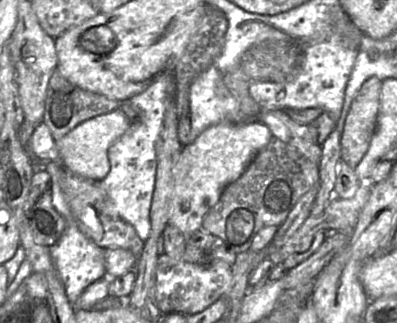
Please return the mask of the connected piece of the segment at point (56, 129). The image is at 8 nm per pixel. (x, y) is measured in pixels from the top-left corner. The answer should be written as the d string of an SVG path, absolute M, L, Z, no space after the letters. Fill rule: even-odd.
M56 69L49 81L43 121L56 141L64 137L79 124L96 116L120 109L122 104L123 102L109 99L103 95L83 90L73 85Z

